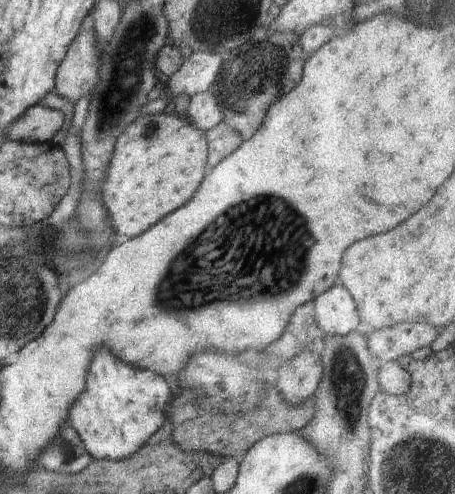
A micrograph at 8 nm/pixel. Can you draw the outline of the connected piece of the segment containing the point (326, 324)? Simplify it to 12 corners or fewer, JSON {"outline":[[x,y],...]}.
{"outline":[[341,284],[313,302],[324,335],[362,327],[356,304]]}

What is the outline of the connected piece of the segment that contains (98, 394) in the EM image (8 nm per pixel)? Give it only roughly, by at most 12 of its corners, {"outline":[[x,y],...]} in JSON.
{"outline":[[98,348],[68,423],[126,460],[166,422],[170,384]]}

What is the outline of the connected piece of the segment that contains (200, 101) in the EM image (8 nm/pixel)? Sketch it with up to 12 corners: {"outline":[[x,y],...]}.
{"outline":[[215,93],[193,94],[185,116],[205,132],[224,121]]}

